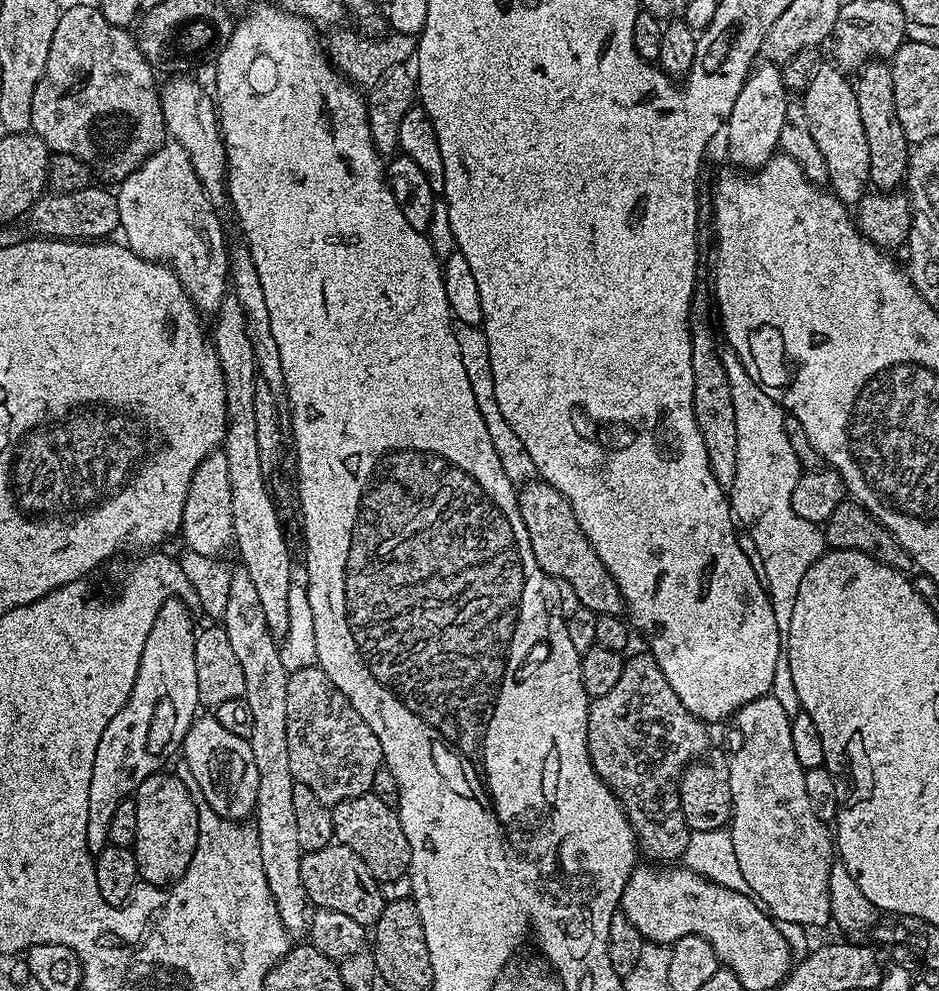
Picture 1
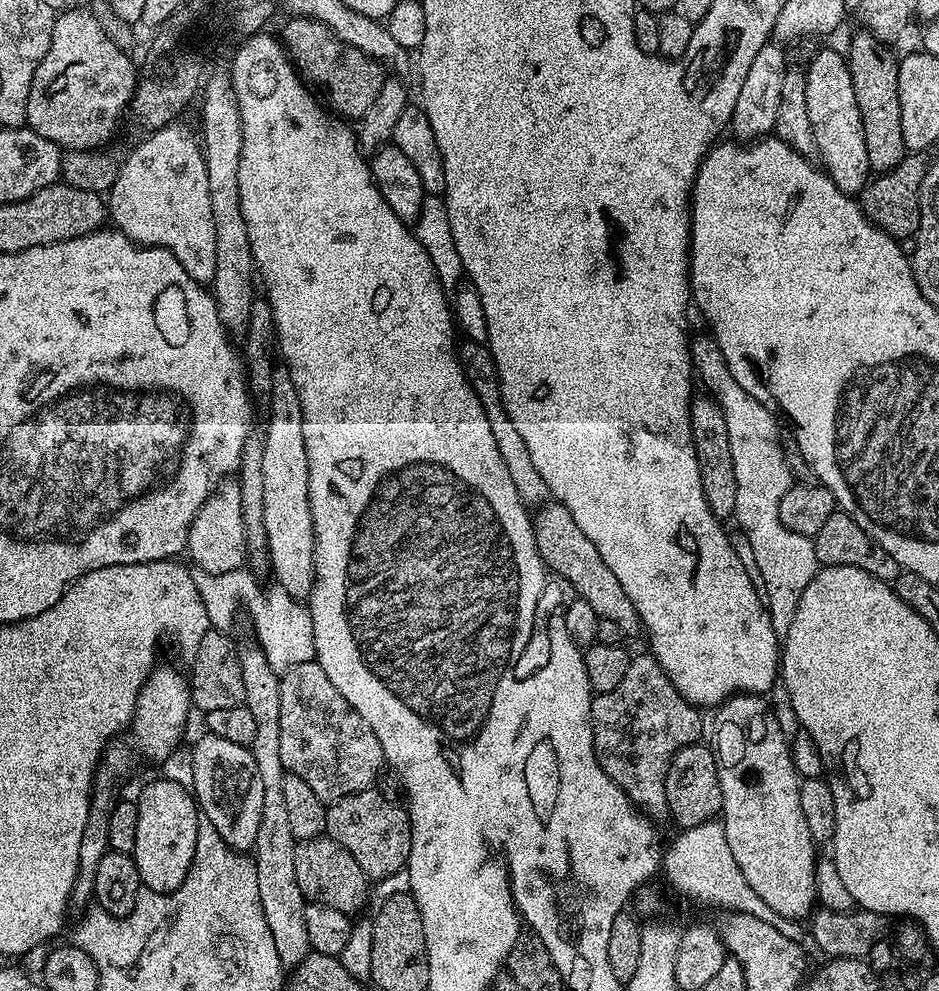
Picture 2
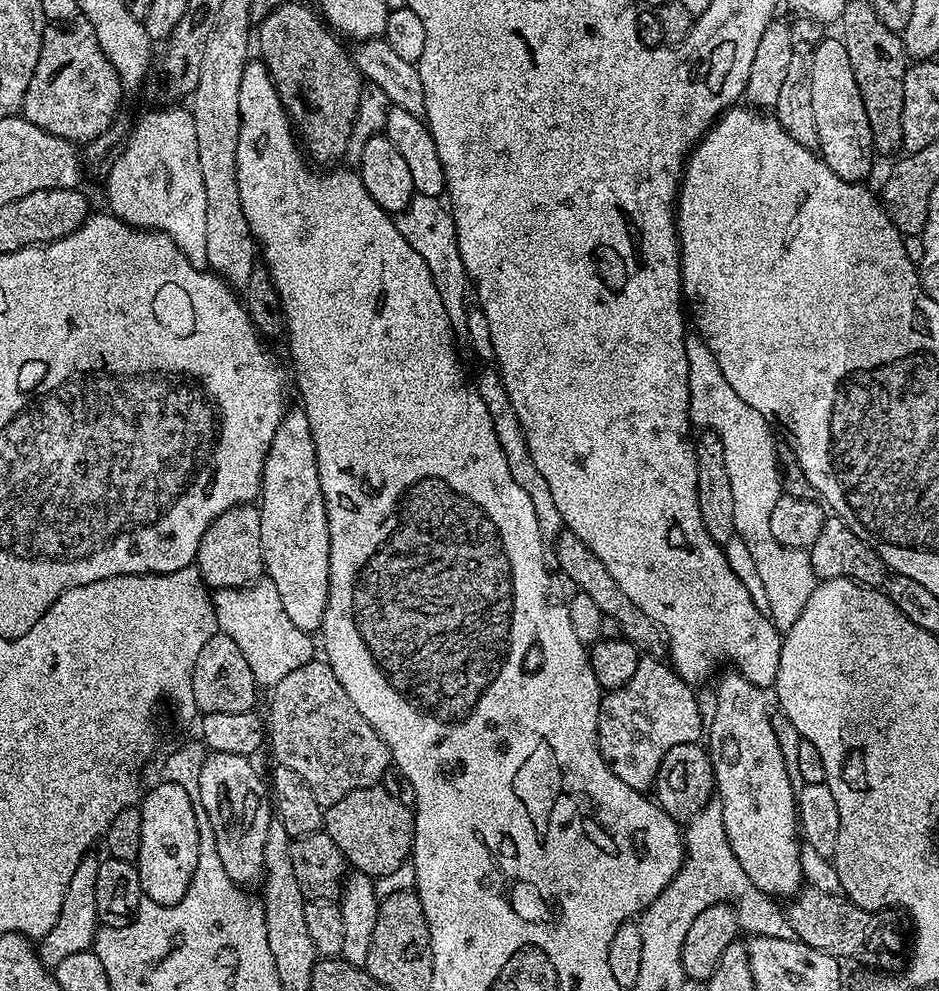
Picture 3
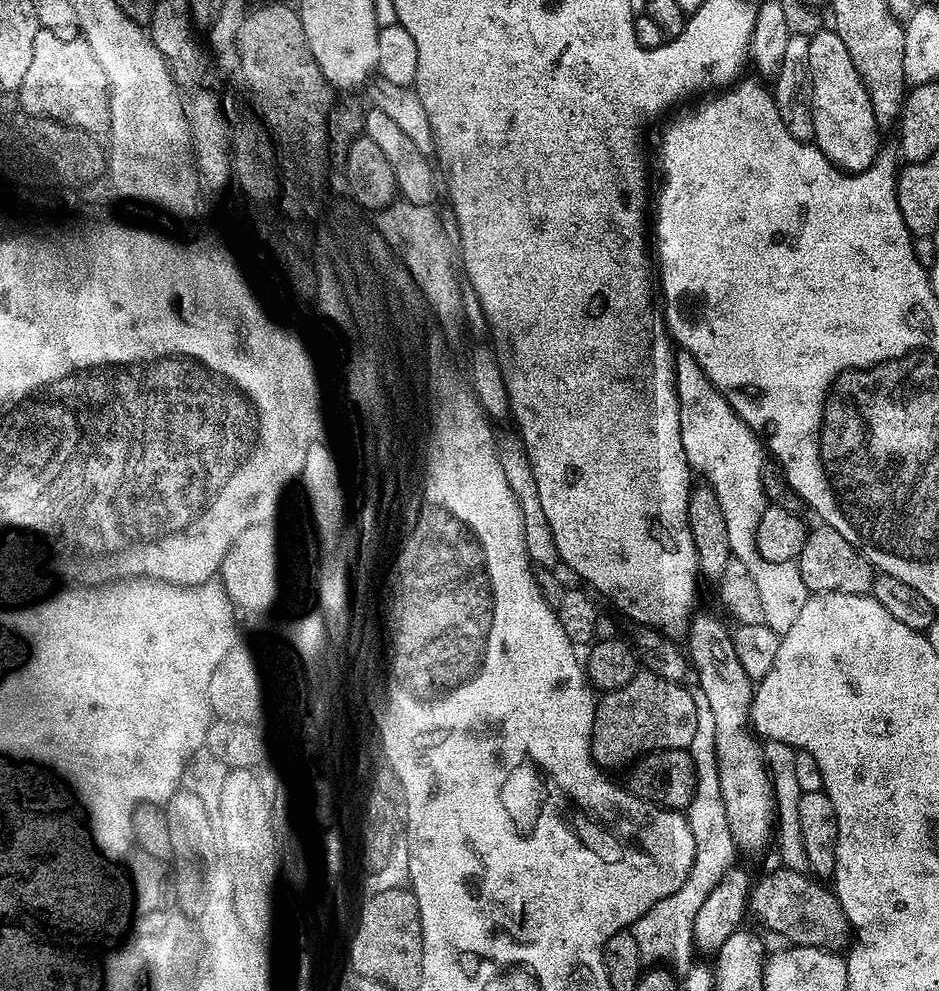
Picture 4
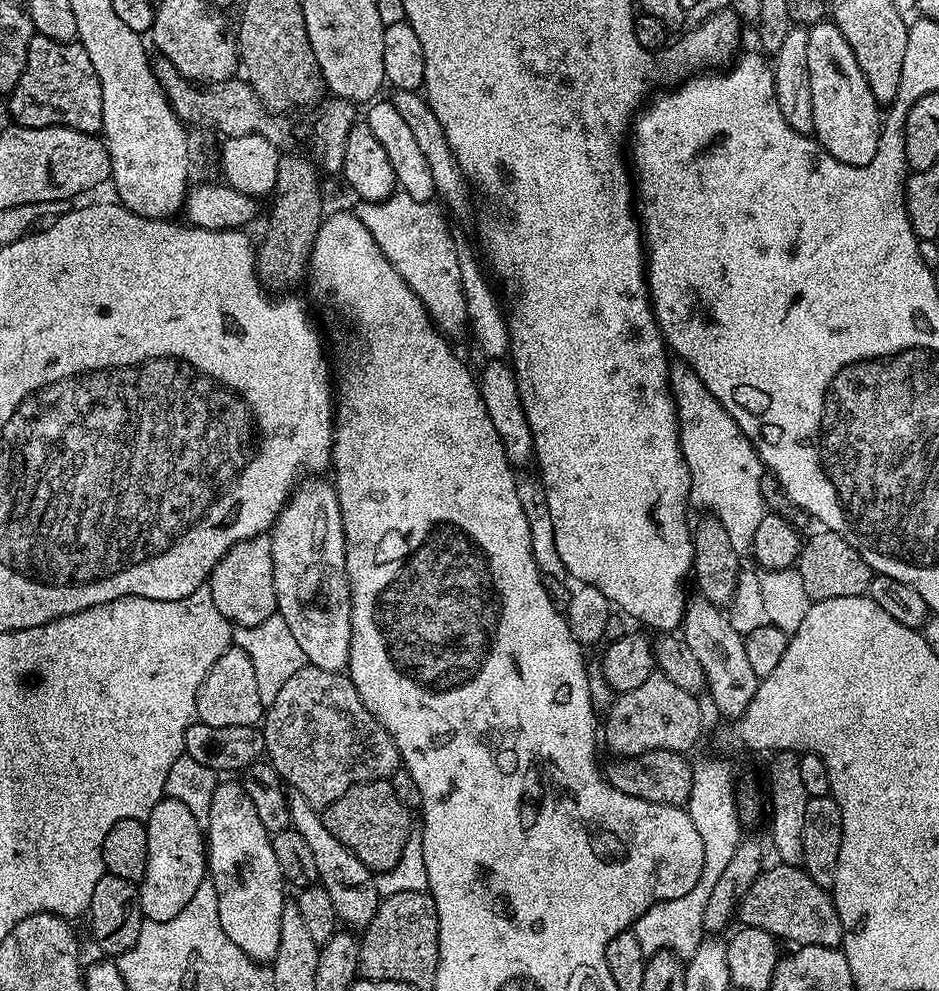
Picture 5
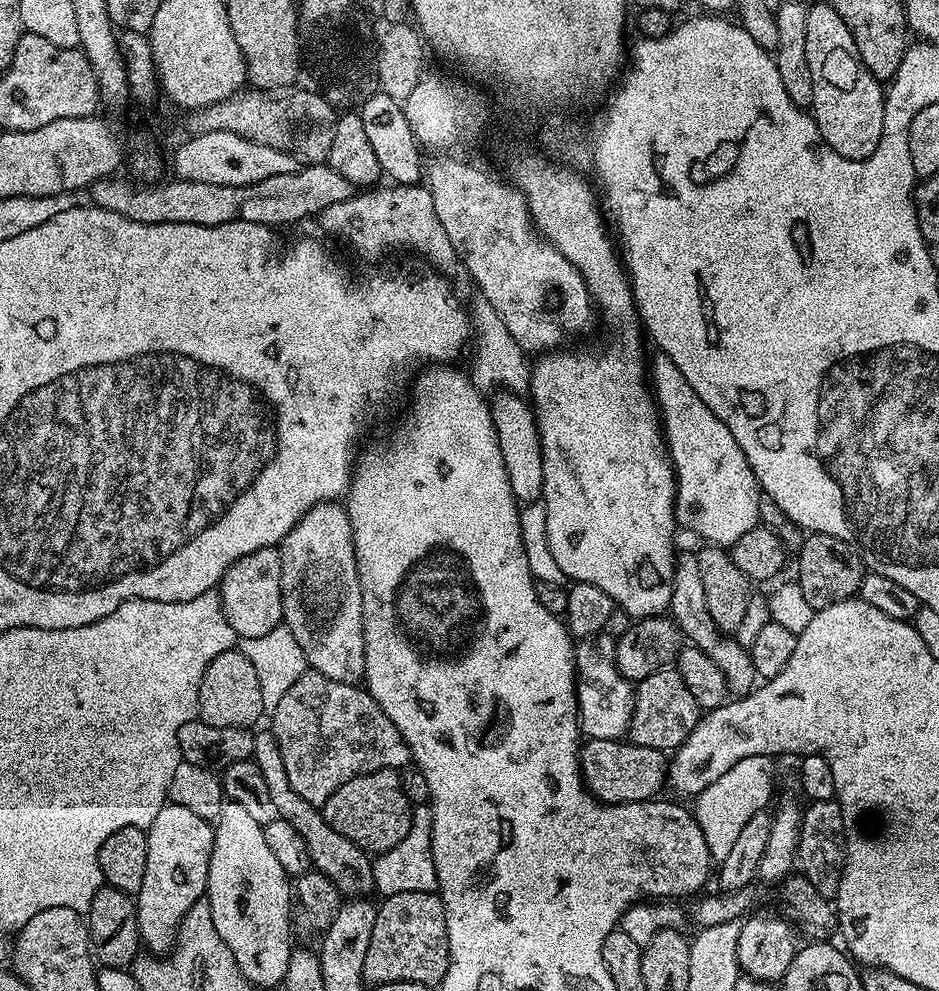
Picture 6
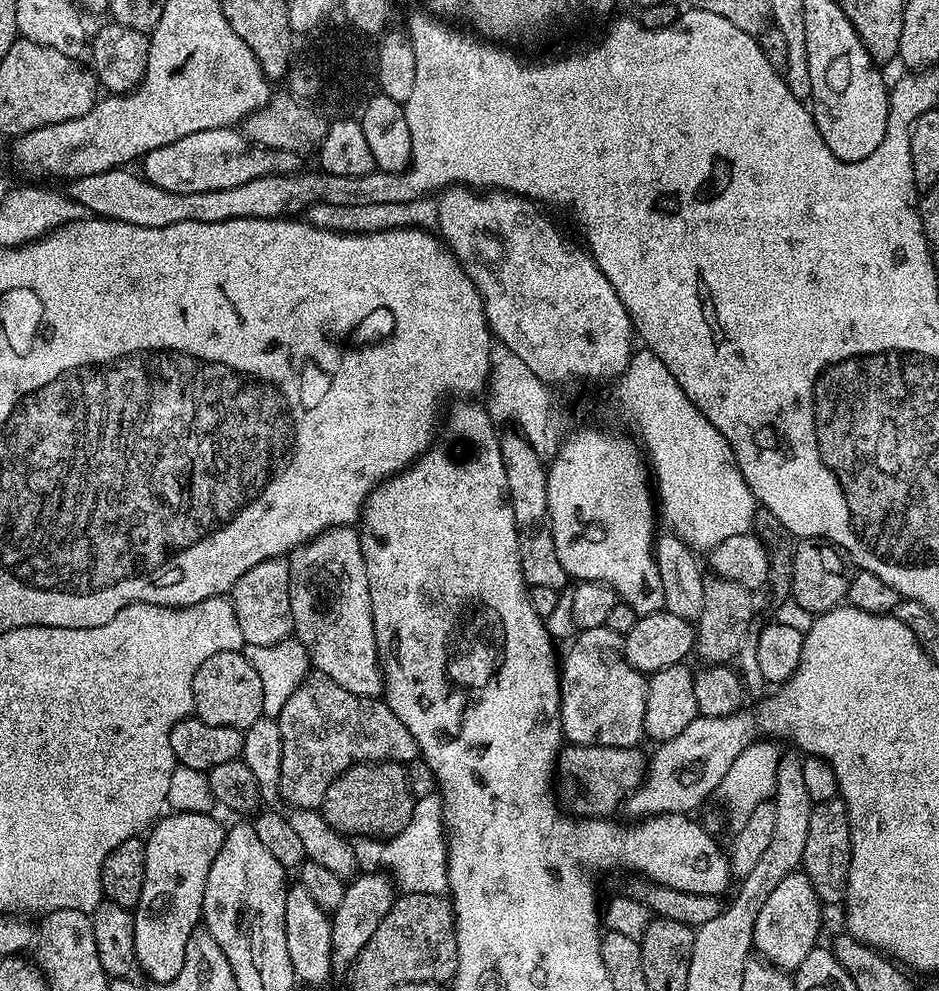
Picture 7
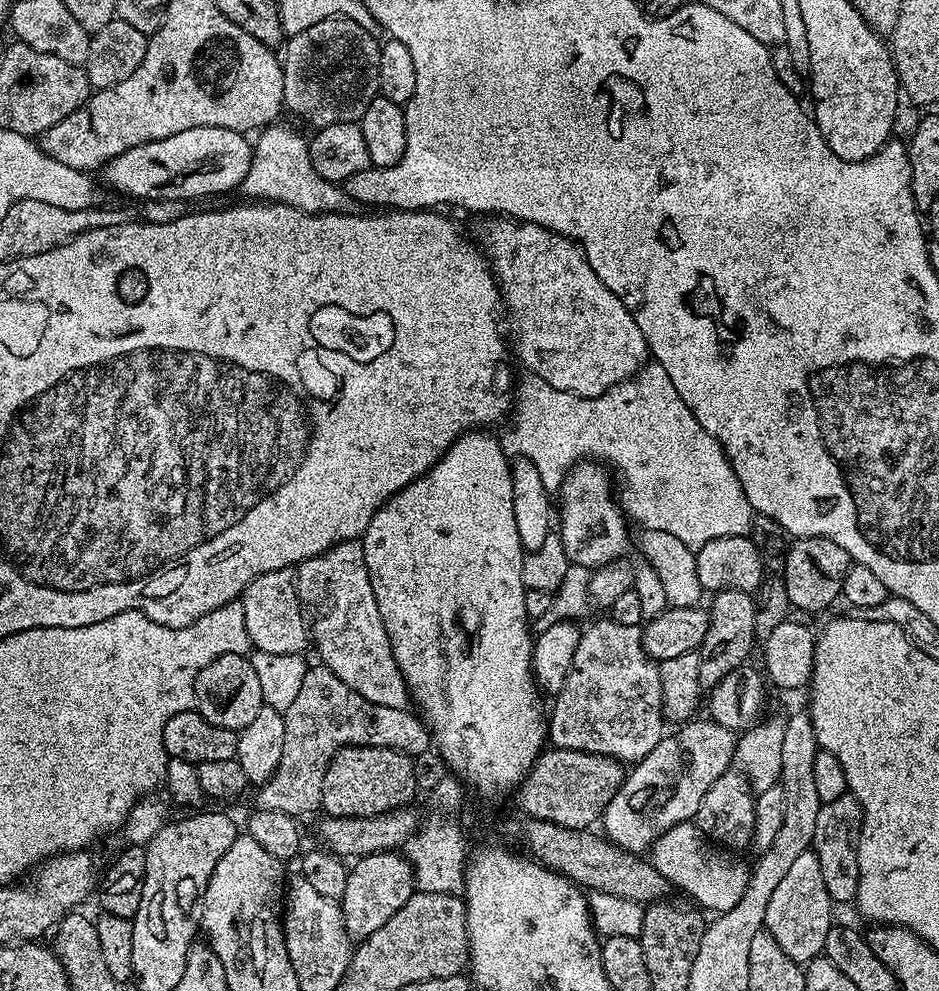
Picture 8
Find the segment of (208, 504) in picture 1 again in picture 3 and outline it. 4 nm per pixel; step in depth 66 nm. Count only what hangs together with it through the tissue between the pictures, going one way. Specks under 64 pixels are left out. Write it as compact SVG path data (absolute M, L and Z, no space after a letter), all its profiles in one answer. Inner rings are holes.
M251 503L237 504L236 507L226 510L202 534L202 542L196 551L194 564L200 569L201 578L209 589L215 590L224 587L242 587L261 578L264 572L262 550L259 549L259 520L260 509Z

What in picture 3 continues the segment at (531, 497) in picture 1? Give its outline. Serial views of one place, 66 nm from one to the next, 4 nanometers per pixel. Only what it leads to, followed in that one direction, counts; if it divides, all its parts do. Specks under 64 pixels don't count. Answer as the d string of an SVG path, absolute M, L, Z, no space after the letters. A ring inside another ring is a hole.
M561 531L555 537L554 543L556 543L556 560L560 563L560 572L569 578L579 591L590 596L600 609L602 616L609 615L618 622L621 627L621 637L629 640L641 653L661 657L666 650L663 631L649 616L642 614L642 610L638 610L638 606L634 606L634 602L630 602L626 594L622 594L622 586L618 586L614 578L610 578L610 570L602 566L600 559L570 531Z

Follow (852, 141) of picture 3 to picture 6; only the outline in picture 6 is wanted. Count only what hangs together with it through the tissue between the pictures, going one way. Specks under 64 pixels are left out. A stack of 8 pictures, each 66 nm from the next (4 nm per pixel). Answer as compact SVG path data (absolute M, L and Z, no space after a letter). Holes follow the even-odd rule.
M827 2L808 8L806 62L810 62L810 78L814 78L810 115L816 121L821 141L847 160L870 158L882 138L885 89L866 70L846 22Z

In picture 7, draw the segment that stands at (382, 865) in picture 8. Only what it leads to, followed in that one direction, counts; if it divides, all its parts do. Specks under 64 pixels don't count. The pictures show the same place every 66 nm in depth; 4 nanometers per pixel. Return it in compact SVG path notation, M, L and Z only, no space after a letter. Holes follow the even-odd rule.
M380 870L361 871L347 881L342 903L338 910L331 913L332 921L332 967L337 973L347 973L352 964L362 954L362 946L370 942L374 930L378 930L378 922L390 914L392 903L396 901L398 889L391 876Z

